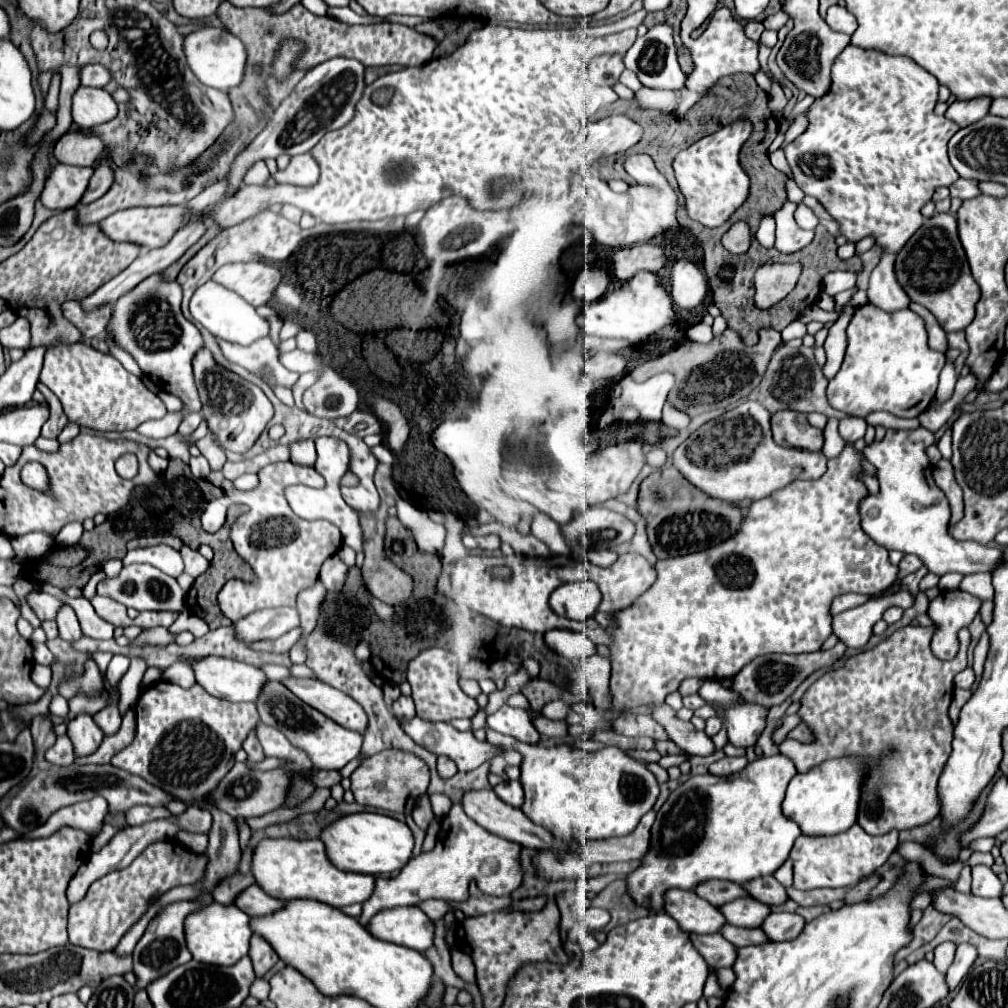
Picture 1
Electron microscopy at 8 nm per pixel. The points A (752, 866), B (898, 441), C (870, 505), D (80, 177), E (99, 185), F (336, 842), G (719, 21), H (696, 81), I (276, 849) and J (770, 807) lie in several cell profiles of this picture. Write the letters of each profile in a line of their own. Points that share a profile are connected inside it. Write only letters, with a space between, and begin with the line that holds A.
A J
B C
D
E
F
G H
I

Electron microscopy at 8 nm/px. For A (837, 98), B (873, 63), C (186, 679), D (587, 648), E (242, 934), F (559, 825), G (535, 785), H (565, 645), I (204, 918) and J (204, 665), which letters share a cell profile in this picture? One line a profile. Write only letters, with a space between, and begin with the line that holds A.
A B
C
D H
E I
F G
J

